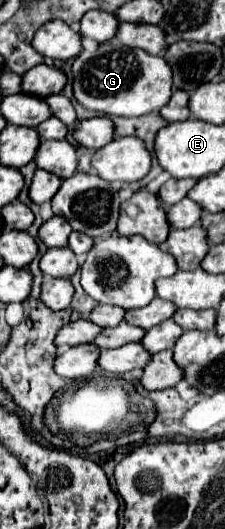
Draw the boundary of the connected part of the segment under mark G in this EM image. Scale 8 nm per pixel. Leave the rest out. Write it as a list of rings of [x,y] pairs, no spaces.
[[[116,40],[100,44],[94,52],[80,52],[72,62],[74,98],[90,112],[104,116],[144,116],[158,112],[172,96],[172,70],[162,56],[150,56],[140,48],[122,46]]]

